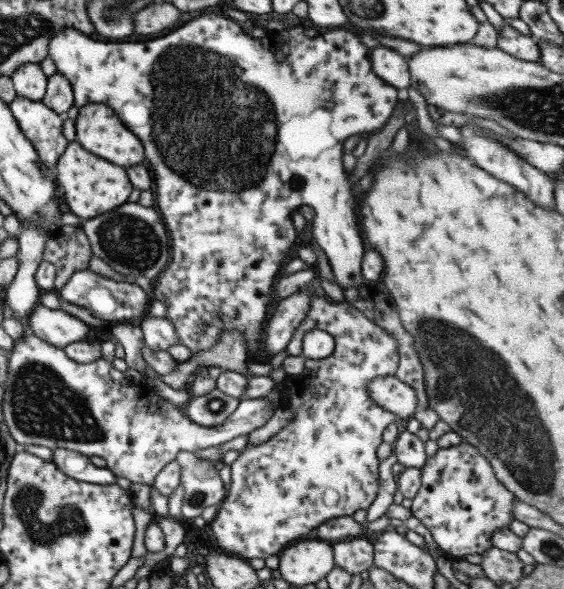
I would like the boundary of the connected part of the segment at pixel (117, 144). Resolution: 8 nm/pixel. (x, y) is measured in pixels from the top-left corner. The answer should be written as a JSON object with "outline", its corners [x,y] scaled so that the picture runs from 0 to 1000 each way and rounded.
{"outline":[[[151,177],[140,185],[140,195],[131,205],[135,211],[135,239],[158,258],[168,258],[172,265],[183,265],[186,272],[197,272],[207,282],[239,282],[254,275],[254,248],[246,234],[222,217],[222,211],[207,200],[200,183],[186,177]]]}

